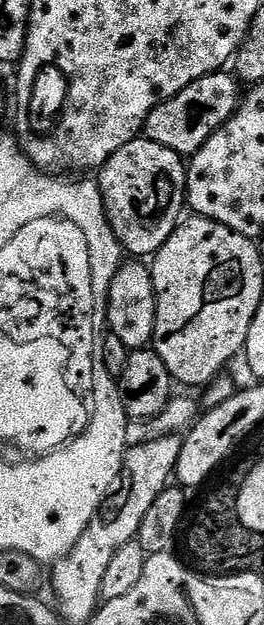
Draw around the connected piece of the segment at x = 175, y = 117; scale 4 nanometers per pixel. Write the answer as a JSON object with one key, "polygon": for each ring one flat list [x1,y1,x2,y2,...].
{"polygon":[[225,70,214,71,210,75,192,81,188,89,176,93,176,97,156,105,156,109,148,113,144,128,145,138,172,149,177,155,183,157,195,155,208,141,208,137,212,137,212,133,225,127,226,122,237,111,240,102,238,87,240,88,239,80]]}

